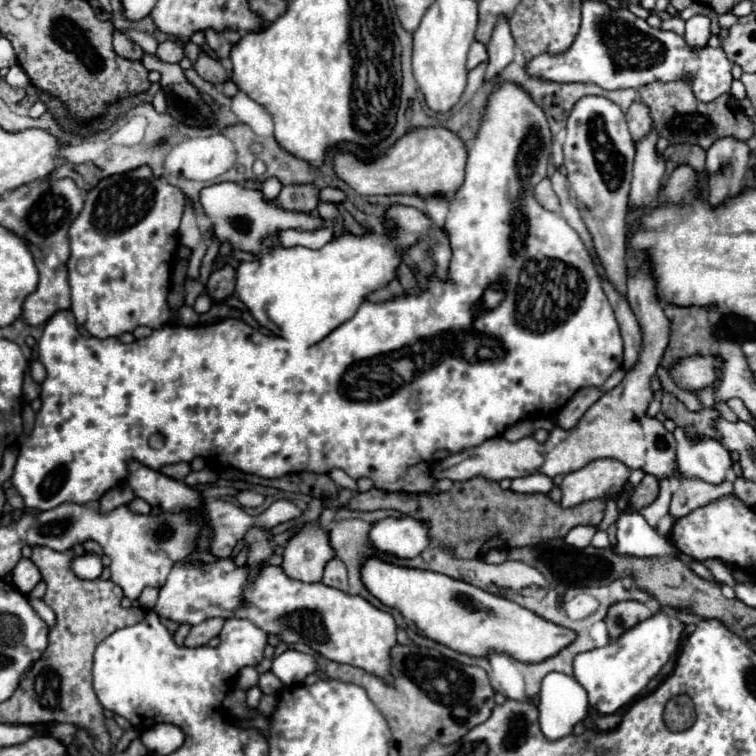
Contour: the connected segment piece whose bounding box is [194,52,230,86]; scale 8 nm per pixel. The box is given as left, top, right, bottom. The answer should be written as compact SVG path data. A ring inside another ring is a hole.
M200 52L198 60L194 64L194 70L198 72L200 78L204 78L206 82L210 82L214 86L220 86L220 84L224 84L224 82L230 80L230 76L228 76L226 68L220 64L220 60L214 60L214 58L210 58L204 52Z

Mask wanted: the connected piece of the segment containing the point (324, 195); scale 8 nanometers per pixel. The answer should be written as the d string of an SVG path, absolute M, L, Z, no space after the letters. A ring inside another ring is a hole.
M324 188L324 190L320 190L320 202L336 202L336 204L340 204L344 198L346 198L344 192L338 190L338 188Z

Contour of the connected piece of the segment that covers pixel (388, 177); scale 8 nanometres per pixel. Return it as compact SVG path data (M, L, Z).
M416 128L402 136L384 156L372 164L358 162L350 154L336 154L338 176L358 194L408 194L420 198L450 198L464 182L466 148L462 140L446 128Z

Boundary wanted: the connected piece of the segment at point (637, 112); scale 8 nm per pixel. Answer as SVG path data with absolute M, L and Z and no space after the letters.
M634 102L626 114L628 130L632 134L632 140L638 142L642 136L648 136L652 130L652 118L648 114L648 108L642 102Z

